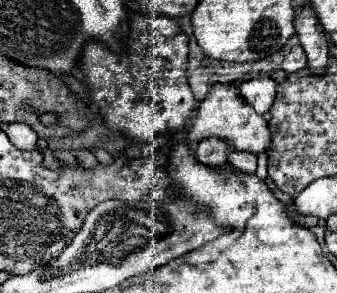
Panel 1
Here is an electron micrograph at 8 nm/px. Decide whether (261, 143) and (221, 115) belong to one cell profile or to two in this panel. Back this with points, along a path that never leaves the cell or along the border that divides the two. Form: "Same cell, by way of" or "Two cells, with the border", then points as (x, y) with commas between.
Same cell, by way of (220, 121)

